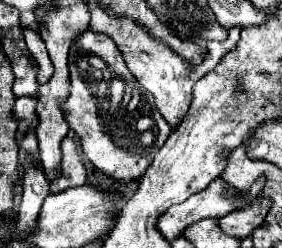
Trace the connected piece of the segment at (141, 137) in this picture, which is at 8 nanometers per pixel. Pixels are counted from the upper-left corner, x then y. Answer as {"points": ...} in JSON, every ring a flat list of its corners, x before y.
{"points":[[83,32,69,52,69,96,61,102,63,116,79,136,85,156,93,166,121,182,143,176,155,152,165,144,171,126,153,104,151,92,131,76,123,56,109,36]]}

